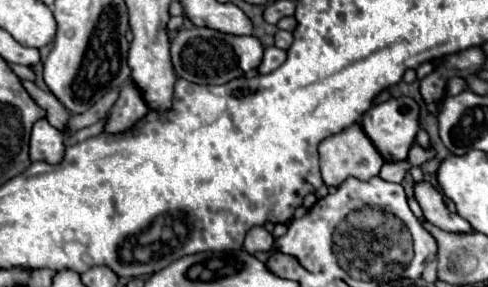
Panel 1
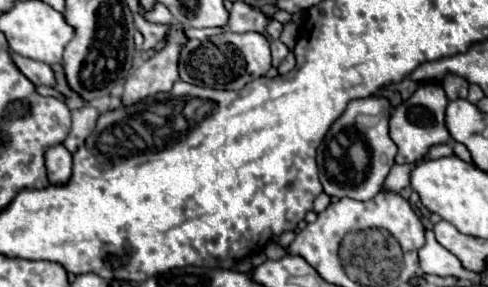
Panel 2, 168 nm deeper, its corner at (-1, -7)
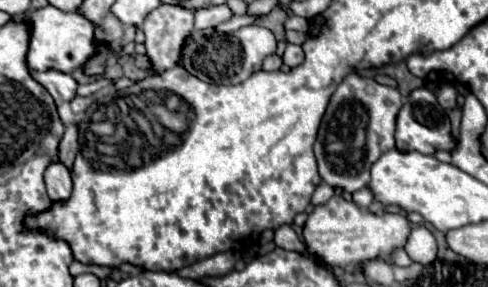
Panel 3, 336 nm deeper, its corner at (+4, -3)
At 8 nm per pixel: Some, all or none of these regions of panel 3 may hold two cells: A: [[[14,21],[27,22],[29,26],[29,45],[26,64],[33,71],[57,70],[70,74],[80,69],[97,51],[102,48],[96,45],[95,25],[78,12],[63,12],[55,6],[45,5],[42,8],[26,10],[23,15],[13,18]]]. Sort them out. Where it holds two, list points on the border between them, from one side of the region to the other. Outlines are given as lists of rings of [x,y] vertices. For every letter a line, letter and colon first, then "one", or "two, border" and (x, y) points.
A: one

